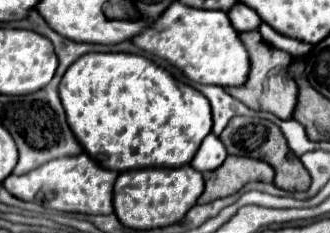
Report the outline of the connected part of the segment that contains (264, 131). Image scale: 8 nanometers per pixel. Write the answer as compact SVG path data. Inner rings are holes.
M235 116L225 130L221 132L221 142L225 144L229 154L237 154L237 156L247 156L247 158L257 158L257 160L265 160L267 164L273 166L275 170L275 180L273 184L277 188L283 190L307 190L311 184L309 172L305 170L305 166L301 164L301 160L297 160L293 156L293 152L287 146L287 140L281 132L281 128L277 124L273 124L271 120L263 120L263 118L243 118L243 116Z

